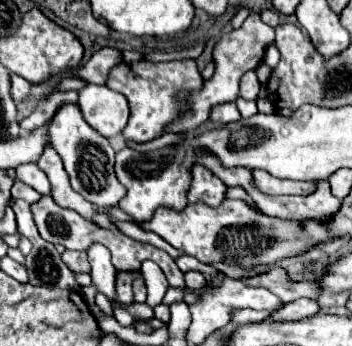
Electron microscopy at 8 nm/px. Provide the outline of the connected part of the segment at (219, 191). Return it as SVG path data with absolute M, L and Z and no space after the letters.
M197 164L193 168L193 184L189 190L189 202L205 202L207 206L219 206L225 200L227 184L219 180L211 170Z

